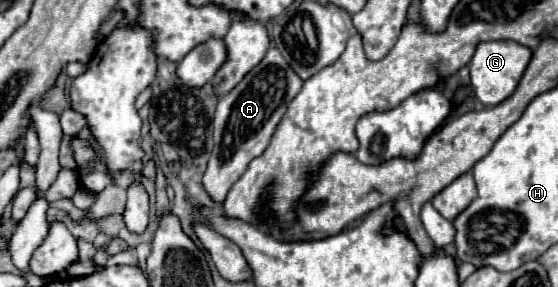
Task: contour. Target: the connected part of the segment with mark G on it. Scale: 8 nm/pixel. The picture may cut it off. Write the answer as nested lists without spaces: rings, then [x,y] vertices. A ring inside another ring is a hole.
[[[515,40],[481,42],[469,62],[471,86],[475,90],[475,96],[487,106],[497,106],[503,100],[507,100],[515,92],[515,88],[523,76],[523,70],[527,68],[527,62],[531,60],[531,54],[533,54],[531,48],[527,48]]]

